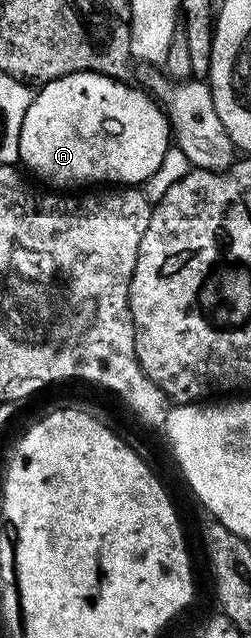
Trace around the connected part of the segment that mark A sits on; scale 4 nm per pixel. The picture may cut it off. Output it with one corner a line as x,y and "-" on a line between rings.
73,73
72,75
64,75
60,79
56,79
55,81
47,81
45,84
41,86
42,89
33,94
30,99
30,105
26,109
26,114
24,115
22,121
21,121
21,129
18,132
17,138
16,138
16,157
19,157
20,160
23,161
24,164
27,165
28,168
31,169
32,172
35,173
38,177
43,177
46,181
51,181
51,186
54,187
62,187
58,185
90,185
93,183
93,181
118,181
114,182
117,183
119,186
122,187
138,187
141,186
143,183
145,183
149,177
156,171
158,167
160,167
161,160
164,159
165,152
168,151
170,146
172,146
172,134
171,134
171,127
170,122
167,120
166,113
163,112
163,108
159,105
159,102
154,99
154,97
150,96
145,89
135,87
133,84
127,83
125,80
119,79
117,77
105,77
104,75
100,75
99,73

